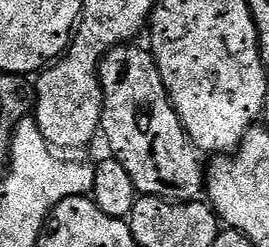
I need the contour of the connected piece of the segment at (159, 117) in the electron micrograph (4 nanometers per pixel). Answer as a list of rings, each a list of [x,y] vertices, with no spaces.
[[[135,43],[115,45],[99,64],[99,82],[103,88],[101,137],[107,140],[108,147],[115,152],[112,153],[114,160],[119,161],[125,171],[129,171],[129,179],[133,179],[136,194],[162,197],[171,202],[194,202],[205,189],[201,165],[199,169],[200,158],[195,146],[187,140],[187,132],[181,127],[167,98],[154,57],[146,48],[138,49],[137,46]]]

